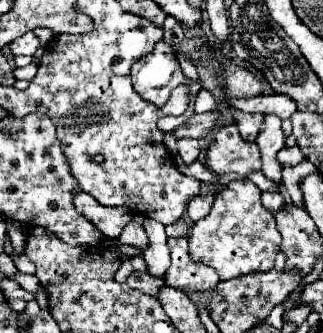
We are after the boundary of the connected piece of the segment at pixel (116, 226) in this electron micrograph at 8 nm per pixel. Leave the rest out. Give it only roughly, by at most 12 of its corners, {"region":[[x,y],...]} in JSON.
{"region":[[77,193],[75,207],[101,233],[117,239],[133,219],[125,207],[101,207]]}

